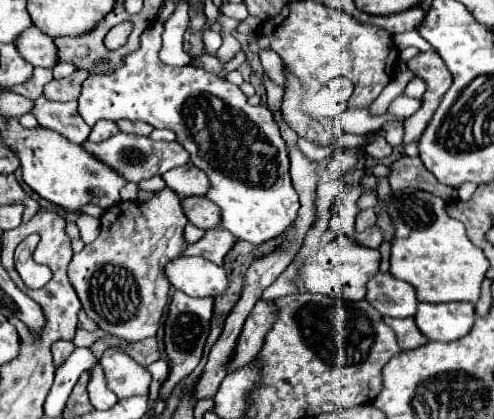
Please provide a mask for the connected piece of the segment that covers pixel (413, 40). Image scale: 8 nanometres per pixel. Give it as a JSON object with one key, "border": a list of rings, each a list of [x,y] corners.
{"border":[[[405,31],[393,36],[396,47],[402,51],[410,46],[417,47],[421,52],[432,49],[432,46],[416,31]]]}

